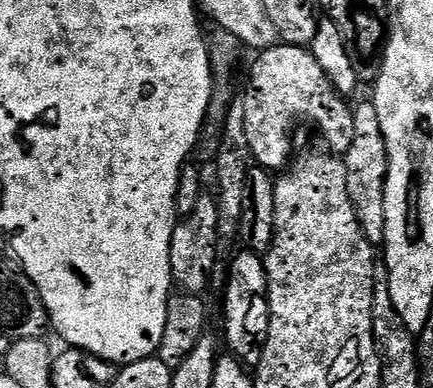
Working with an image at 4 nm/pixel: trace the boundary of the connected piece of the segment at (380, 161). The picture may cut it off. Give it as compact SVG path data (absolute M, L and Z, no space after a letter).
M372 105L356 107L353 118L355 136L351 148L343 156L349 173L349 195L365 235L374 244L385 241L385 177L389 171L389 153L385 147L385 132Z

